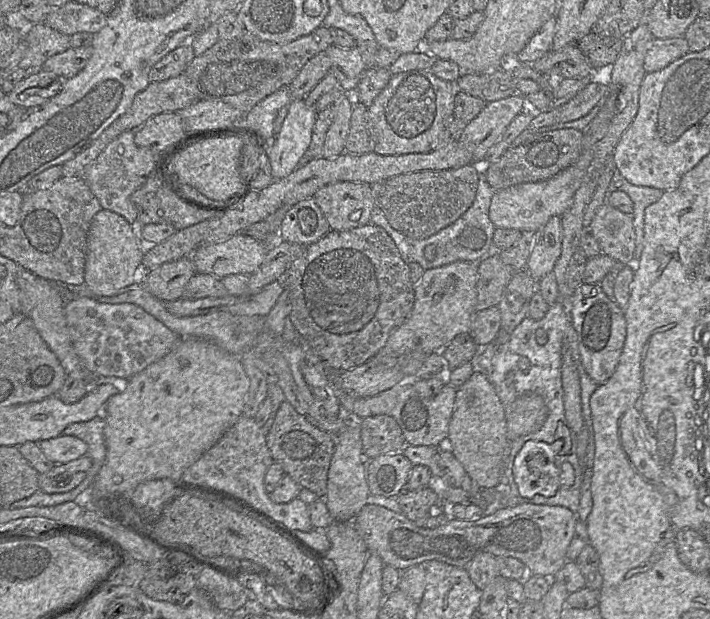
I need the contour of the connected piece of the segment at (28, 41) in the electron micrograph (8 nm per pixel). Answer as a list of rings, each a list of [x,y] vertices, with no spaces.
[[[45,23],[31,25],[25,37],[26,51],[18,67],[41,68],[51,56],[70,48],[70,36],[63,34]]]

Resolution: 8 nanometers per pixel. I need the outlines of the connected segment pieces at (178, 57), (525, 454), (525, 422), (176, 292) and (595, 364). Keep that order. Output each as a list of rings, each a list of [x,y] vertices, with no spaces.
[[[185,43],[166,54],[149,71],[149,82],[164,81],[182,74],[195,57],[189,43]]]
[[[529,440],[524,443],[513,462],[513,477],[521,496],[532,498],[535,495],[551,497],[561,487],[570,487],[575,480],[573,466],[564,462],[559,467],[555,464],[557,457],[553,446],[543,441]]]
[[[526,392],[504,406],[508,440],[514,441],[538,431],[545,423],[549,410],[537,393]]]
[[[185,257],[148,270],[143,286],[164,303],[174,301],[183,297],[189,280],[195,274],[193,261]]]
[[[581,284],[570,300],[570,314],[578,336],[581,362],[587,374],[598,384],[613,375],[626,337],[626,321],[617,303],[610,299],[600,284]]]

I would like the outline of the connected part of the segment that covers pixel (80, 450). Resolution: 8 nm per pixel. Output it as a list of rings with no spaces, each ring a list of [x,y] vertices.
[[[59,435],[36,443],[44,455],[54,464],[67,463],[87,453],[87,444],[71,435]]]

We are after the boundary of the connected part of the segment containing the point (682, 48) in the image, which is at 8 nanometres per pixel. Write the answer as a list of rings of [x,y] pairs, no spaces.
[[[684,36],[654,39],[644,59],[644,70],[646,73],[661,70],[688,52],[689,46]]]

